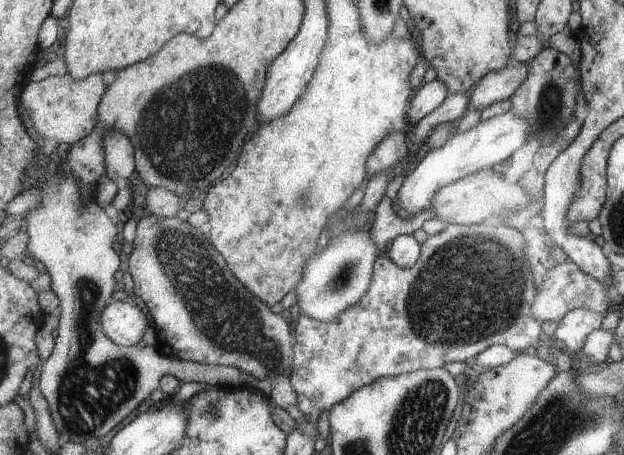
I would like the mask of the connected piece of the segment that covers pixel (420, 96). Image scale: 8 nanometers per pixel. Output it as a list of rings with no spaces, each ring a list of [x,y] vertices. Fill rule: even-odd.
[[[437,78],[431,82],[421,82],[410,97],[410,105],[406,112],[406,120],[411,126],[437,108],[448,95],[445,85]]]

